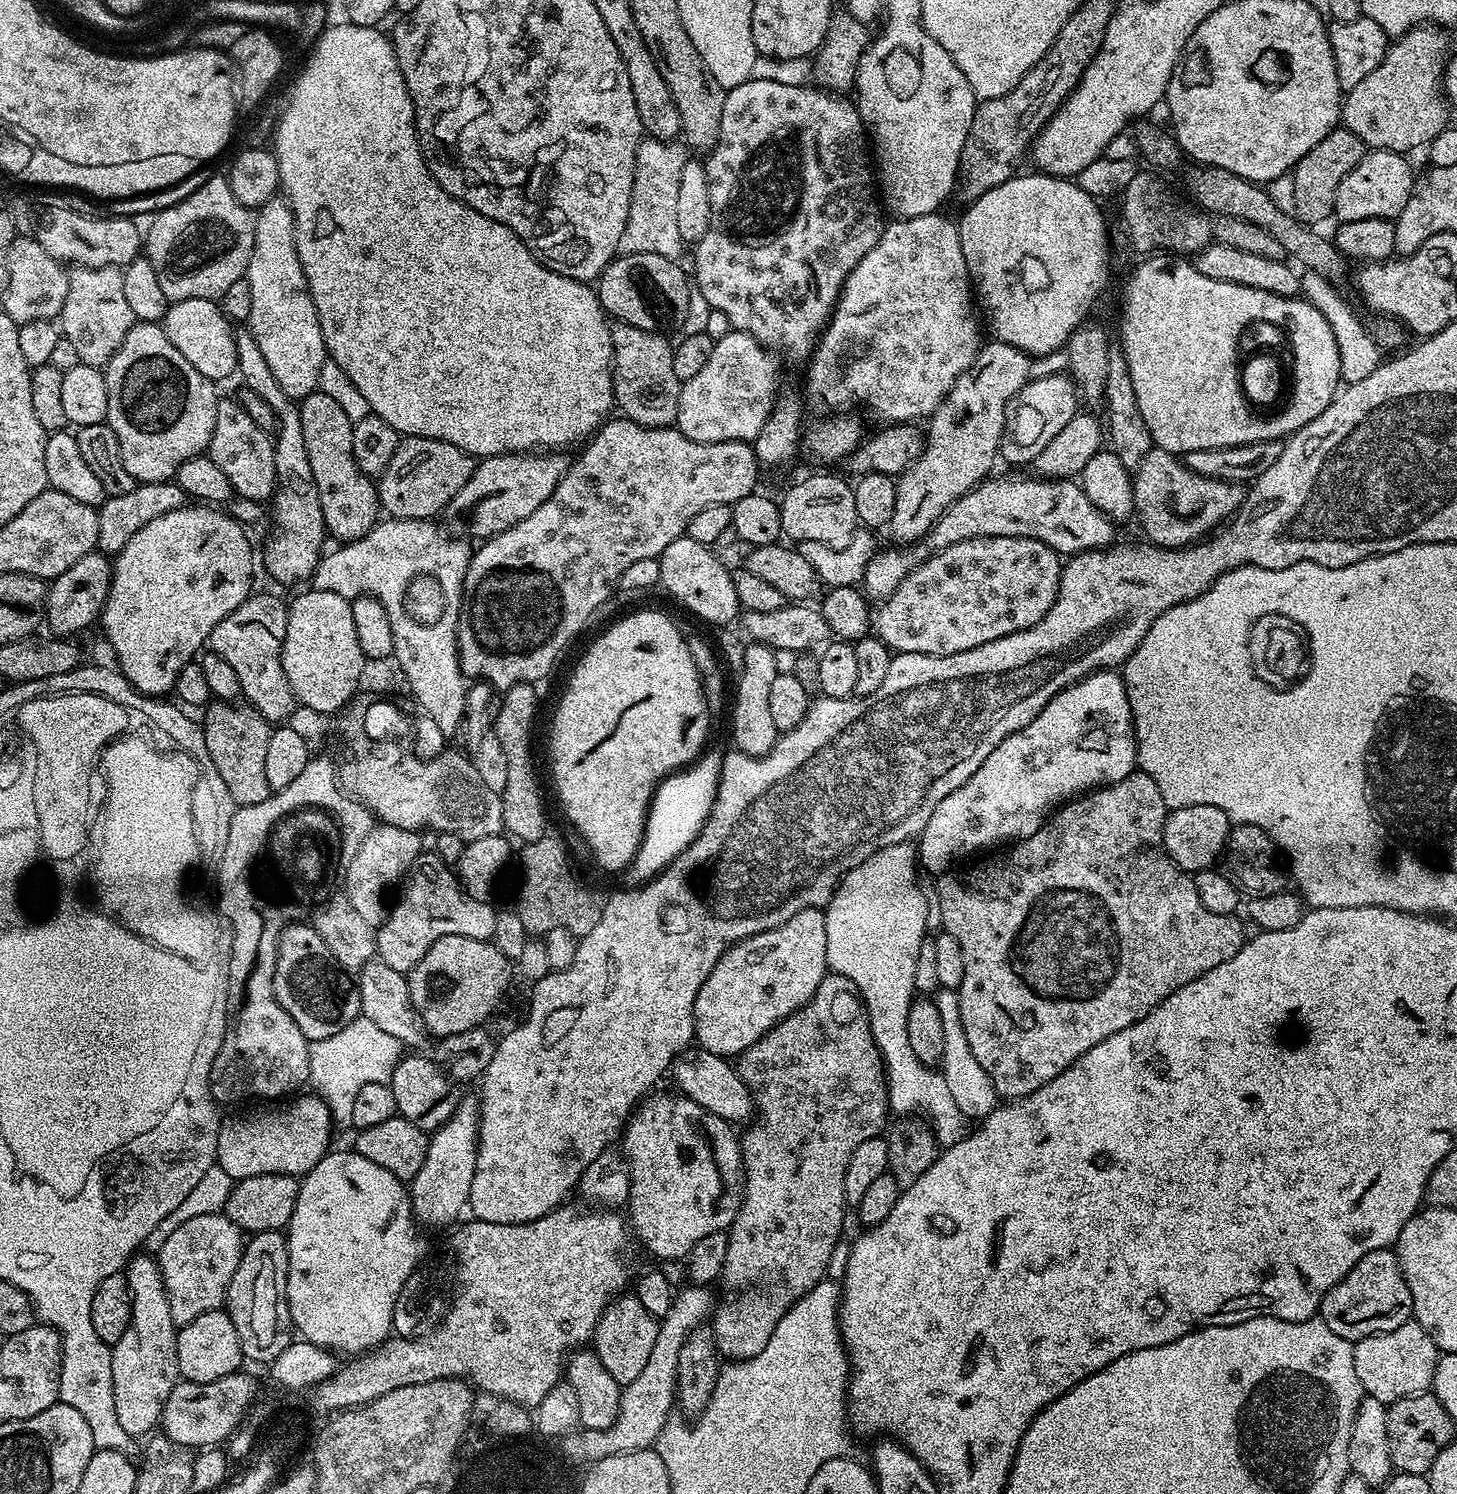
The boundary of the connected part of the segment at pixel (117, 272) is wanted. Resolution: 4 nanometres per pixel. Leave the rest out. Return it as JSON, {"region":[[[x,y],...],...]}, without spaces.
{"region":[[[73,267],[68,272],[68,293],[58,317],[58,327],[63,339],[76,349],[80,363],[103,369],[122,346],[134,317],[126,302],[122,286],[123,271],[118,268]]]}

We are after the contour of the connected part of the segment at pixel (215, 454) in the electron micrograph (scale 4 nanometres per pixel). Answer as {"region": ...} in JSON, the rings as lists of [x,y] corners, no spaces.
{"region":[[[221,399],[216,406],[214,434],[210,438],[206,454],[230,478],[230,486],[237,497],[264,502],[276,490],[274,470],[274,440],[267,432],[254,426],[250,414],[235,399]]]}

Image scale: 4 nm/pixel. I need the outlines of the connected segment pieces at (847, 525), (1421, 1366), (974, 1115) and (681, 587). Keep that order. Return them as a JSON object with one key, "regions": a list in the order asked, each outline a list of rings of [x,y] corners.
{"regions":[[[[808,476],[800,480],[779,501],[782,533],[792,542],[822,542],[828,548],[847,546],[854,538],[858,521],[854,510],[852,484],[840,476]]],[[[1409,1322],[1398,1326],[1398,1330],[1357,1340],[1353,1343],[1352,1353],[1354,1374],[1358,1374],[1358,1382],[1364,1387],[1365,1393],[1378,1398],[1378,1402],[1386,1406],[1395,1400],[1418,1396],[1431,1389],[1438,1349],[1420,1324]]],[[[940,990],[935,993],[934,999],[938,1006],[938,1018],[942,1018],[942,1030],[944,1031],[944,1041],[946,1041],[942,1071],[946,1086],[954,1098],[954,1106],[958,1106],[958,1110],[962,1110],[962,1114],[969,1121],[983,1121],[985,1116],[989,1116],[997,1108],[998,1097],[986,1070],[982,1070],[978,1058],[974,1058],[974,1050],[970,1050],[966,1030],[962,1030],[960,997],[955,991]]],[[[686,534],[678,537],[660,555],[660,584],[684,608],[689,608],[700,620],[717,626],[728,626],[741,611],[738,594],[734,590],[732,572],[718,557],[713,549],[702,542],[694,542]]]]}

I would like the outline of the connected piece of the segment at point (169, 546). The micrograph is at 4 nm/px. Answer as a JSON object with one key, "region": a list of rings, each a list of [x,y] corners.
{"region":[[[192,502],[162,514],[162,518],[154,518],[126,542],[121,552],[115,553],[110,594],[98,624],[104,627],[120,672],[142,694],[167,697],[175,689],[182,666],[193,663],[197,653],[208,644],[212,628],[253,595],[252,544],[244,532],[245,525],[227,511]]]}

